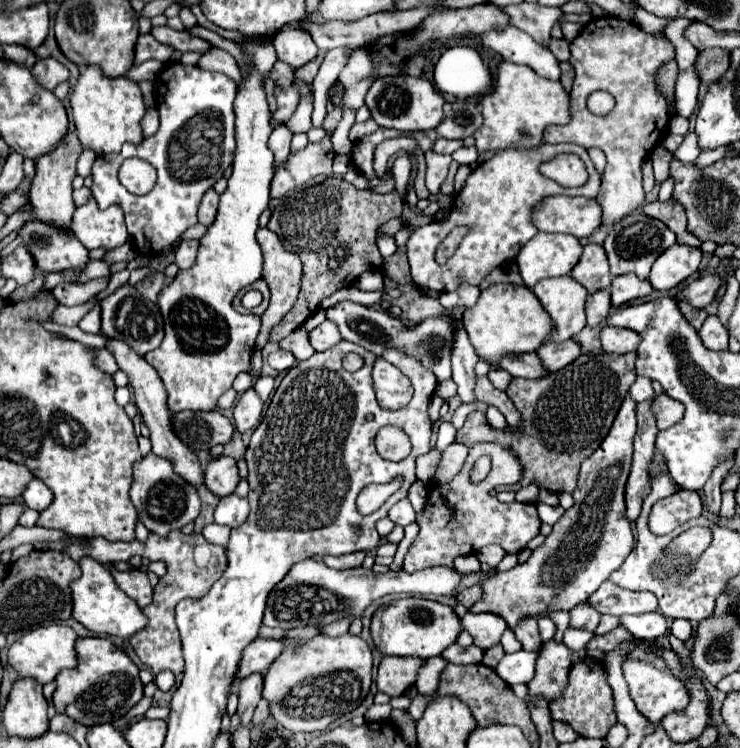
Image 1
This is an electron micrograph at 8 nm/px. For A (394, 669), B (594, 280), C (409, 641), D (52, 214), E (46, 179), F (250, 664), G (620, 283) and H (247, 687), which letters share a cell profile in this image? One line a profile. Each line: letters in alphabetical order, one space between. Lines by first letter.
A
B
C
D E
F
G
H

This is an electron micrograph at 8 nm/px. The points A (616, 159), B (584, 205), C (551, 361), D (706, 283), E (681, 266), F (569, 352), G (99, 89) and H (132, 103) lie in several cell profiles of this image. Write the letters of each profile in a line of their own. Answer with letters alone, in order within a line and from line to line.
A
B
C F
D
E
G H

